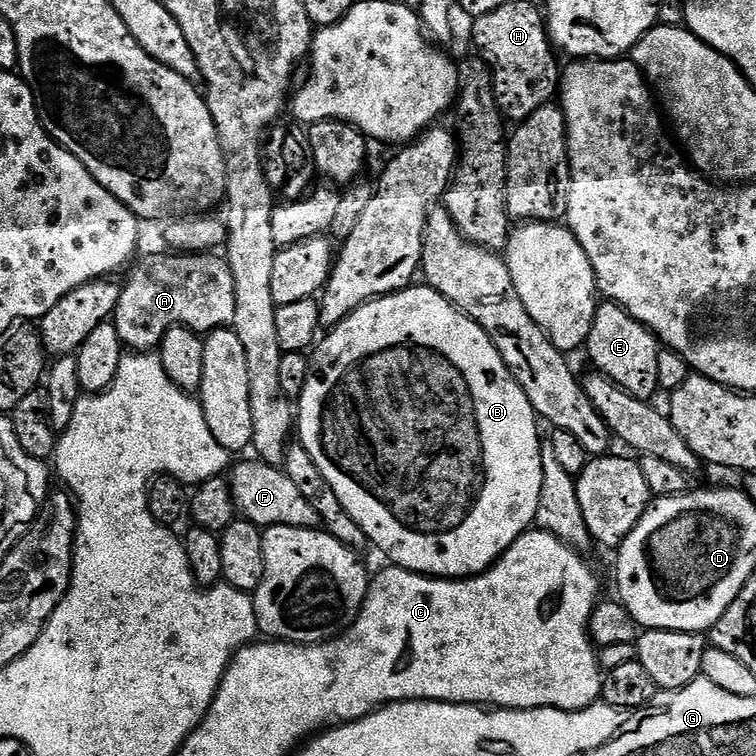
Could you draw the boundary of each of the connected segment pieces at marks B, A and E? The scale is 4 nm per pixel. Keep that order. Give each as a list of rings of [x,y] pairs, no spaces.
[[[409,286],[403,292],[392,292],[389,296],[380,296],[376,300],[371,300],[369,304],[363,304],[358,310],[354,310],[354,314],[347,316],[337,328],[331,329],[315,345],[310,356],[312,361],[310,378],[306,378],[306,390],[302,390],[298,401],[298,440],[310,454],[310,458],[314,458],[318,470],[322,470],[322,478],[326,478],[326,482],[330,482],[330,486],[334,486],[334,494],[338,494],[342,506],[346,506],[350,518],[354,518],[354,522],[358,522],[358,526],[371,543],[373,540],[392,559],[389,561],[395,567],[418,572],[422,576],[434,576],[446,580],[467,580],[470,576],[478,576],[481,572],[488,571],[523,532],[529,531],[533,527],[536,511],[538,510],[538,494],[542,494],[541,425],[538,423],[535,410],[530,406],[530,398],[526,398],[522,386],[512,377],[512,371],[506,366],[502,354],[498,354],[498,350],[492,339],[486,334],[486,330],[482,330],[482,326],[478,326],[464,312],[459,312],[445,296],[438,294],[433,288],[427,286],[416,287]]]
[[[220,254],[167,255],[146,257],[131,269],[132,277],[123,281],[114,323],[121,345],[132,352],[151,353],[159,349],[171,328],[189,328],[192,332],[207,334],[215,328],[231,328],[234,322],[234,274],[230,274],[227,259]]]
[[[600,302],[596,305],[594,322],[586,345],[586,353],[592,359],[591,367],[606,378],[610,378],[622,390],[634,398],[651,401],[655,392],[661,391],[658,382],[658,354],[662,345],[654,333],[642,322],[638,322],[621,304]]]

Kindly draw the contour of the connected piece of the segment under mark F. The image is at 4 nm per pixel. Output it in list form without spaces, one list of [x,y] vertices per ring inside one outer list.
[[[259,458],[251,459],[242,461],[237,468],[235,465],[230,472],[239,515],[261,530],[272,528],[275,524],[295,528],[316,528],[320,519],[314,506],[310,506],[310,501],[301,494],[298,486],[290,482],[283,467],[268,464]]]

